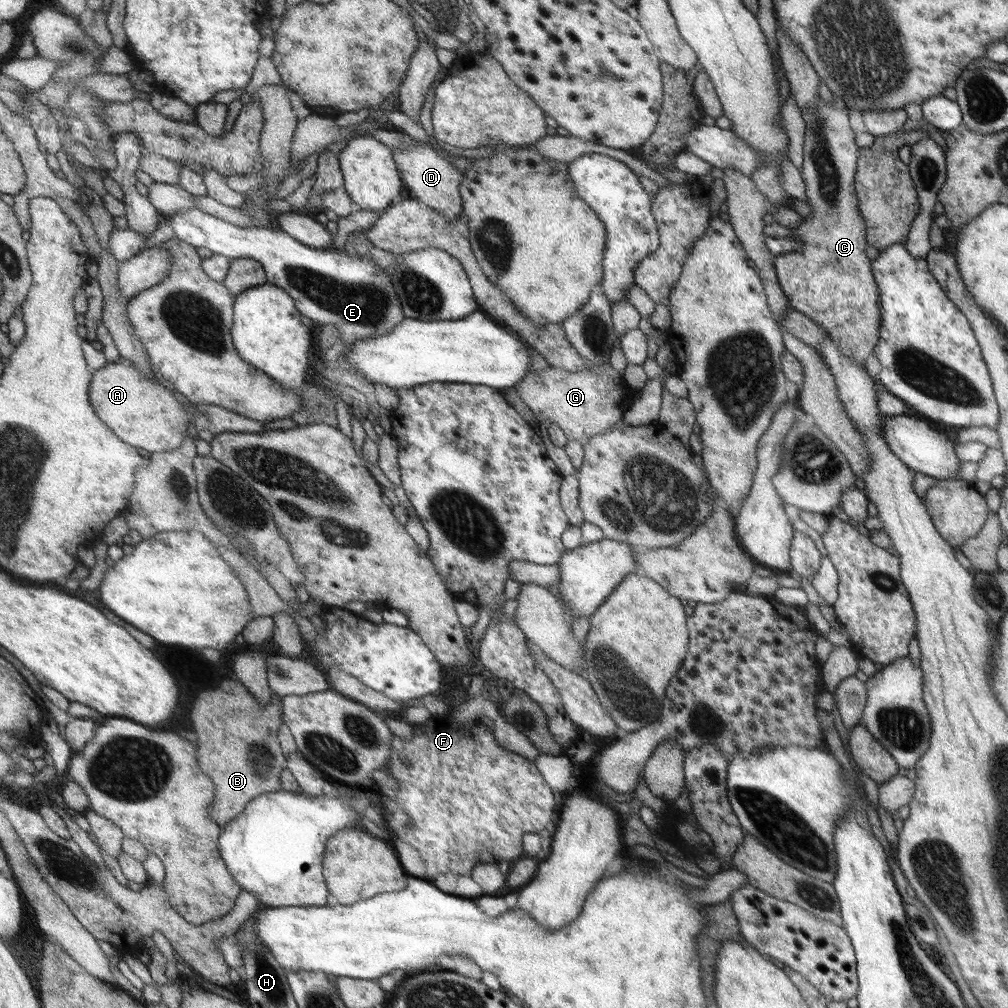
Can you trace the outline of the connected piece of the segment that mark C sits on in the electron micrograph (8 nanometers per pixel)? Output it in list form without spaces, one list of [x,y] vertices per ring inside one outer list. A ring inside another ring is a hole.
[[[818,97],[816,105],[804,109],[803,119],[806,122],[804,135],[804,158],[801,176],[805,182],[806,202],[813,208],[808,216],[802,216],[802,222],[792,226],[796,233],[792,239],[798,241],[798,250],[774,257],[777,278],[784,290],[790,306],[808,315],[816,321],[835,340],[851,360],[866,366],[868,356],[874,354],[874,347],[881,342],[882,304],[881,286],[878,285],[874,272],[870,270],[870,260],[866,256],[866,222],[861,215],[860,201],[856,191],[856,174],[860,148],[850,128],[848,110],[844,100],[834,98],[832,106]],[[834,116],[846,116],[846,128],[850,128],[850,140],[834,130]]]

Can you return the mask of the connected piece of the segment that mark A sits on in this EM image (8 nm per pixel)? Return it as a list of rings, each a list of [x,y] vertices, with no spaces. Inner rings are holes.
[[[124,357],[95,371],[91,400],[98,414],[122,441],[146,454],[168,452],[182,446],[186,428],[194,419],[192,404],[184,406],[178,402],[170,390],[150,381],[149,377],[142,377]]]

